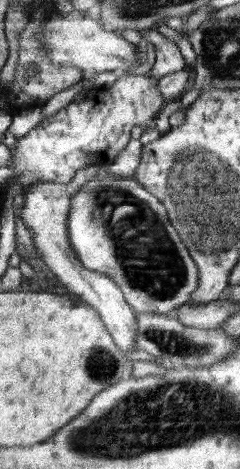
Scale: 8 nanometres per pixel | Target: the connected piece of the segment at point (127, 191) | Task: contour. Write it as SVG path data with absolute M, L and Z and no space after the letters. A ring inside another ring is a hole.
M107 173L105 177L94 178L89 181L89 183L73 197L72 210L70 210L69 215L69 236L72 238L73 250L77 252L77 258L81 260L81 264L85 265L85 268L93 269L95 272L105 273L116 281L116 283L124 290L124 295L128 300L128 303L136 309L137 313L146 312L172 315L174 310L190 300L194 290L198 287L198 268L196 267L196 264L193 264L189 252L185 250L186 246L181 244L181 234L179 234L179 230L177 230L176 226L172 223L168 208L162 203L162 200L159 197L154 196L138 181L131 180L129 177L117 177Z

